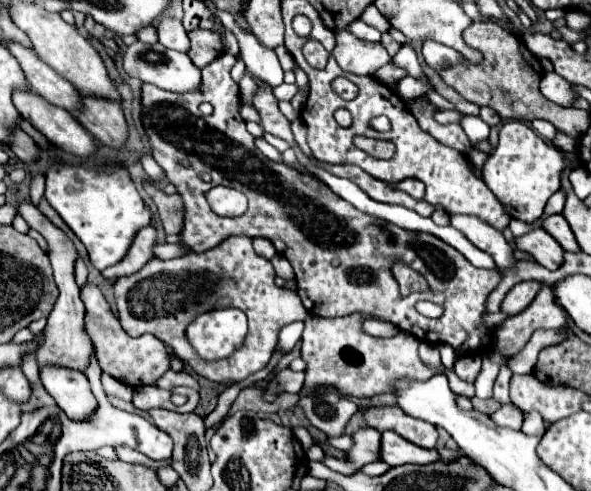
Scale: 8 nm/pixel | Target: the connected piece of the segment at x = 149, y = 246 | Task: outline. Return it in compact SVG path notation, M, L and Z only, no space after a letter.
M151 225L147 229L141 229L141 233L139 233L139 237L135 237L135 245L129 249L127 257L119 265L101 271L103 277L113 279L113 277L121 277L121 275L133 275L147 261L155 259L155 255L153 255L155 245L157 245L157 233L155 233L155 229Z

